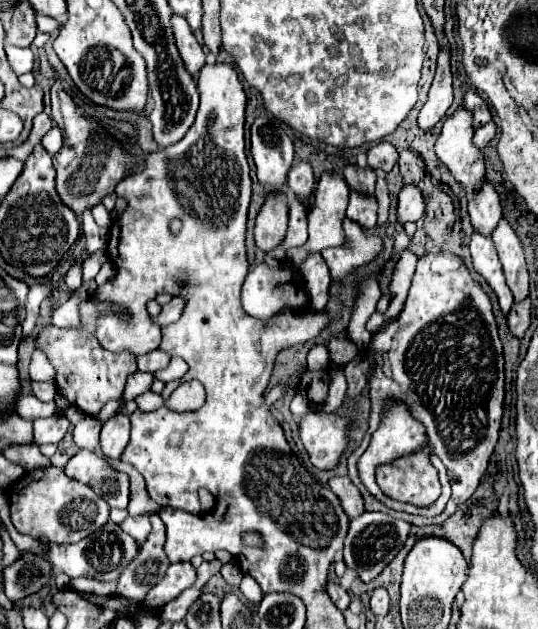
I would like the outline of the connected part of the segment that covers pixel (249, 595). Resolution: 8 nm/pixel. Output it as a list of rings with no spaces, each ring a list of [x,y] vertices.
[[[244,575],[242,583],[240,583],[240,591],[244,593],[244,597],[250,603],[260,603],[262,601],[262,589],[260,589],[260,585],[250,575]]]

